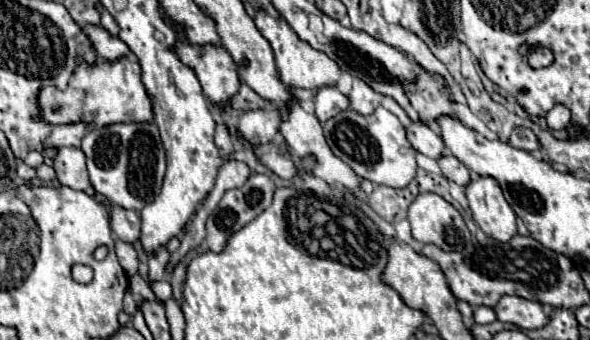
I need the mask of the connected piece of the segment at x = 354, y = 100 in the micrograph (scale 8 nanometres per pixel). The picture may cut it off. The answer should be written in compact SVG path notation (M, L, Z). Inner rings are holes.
M353 80L353 90L349 94L349 102L355 112L371 114L381 104L381 100L383 100L383 96L377 94L375 90L371 90L363 80Z

